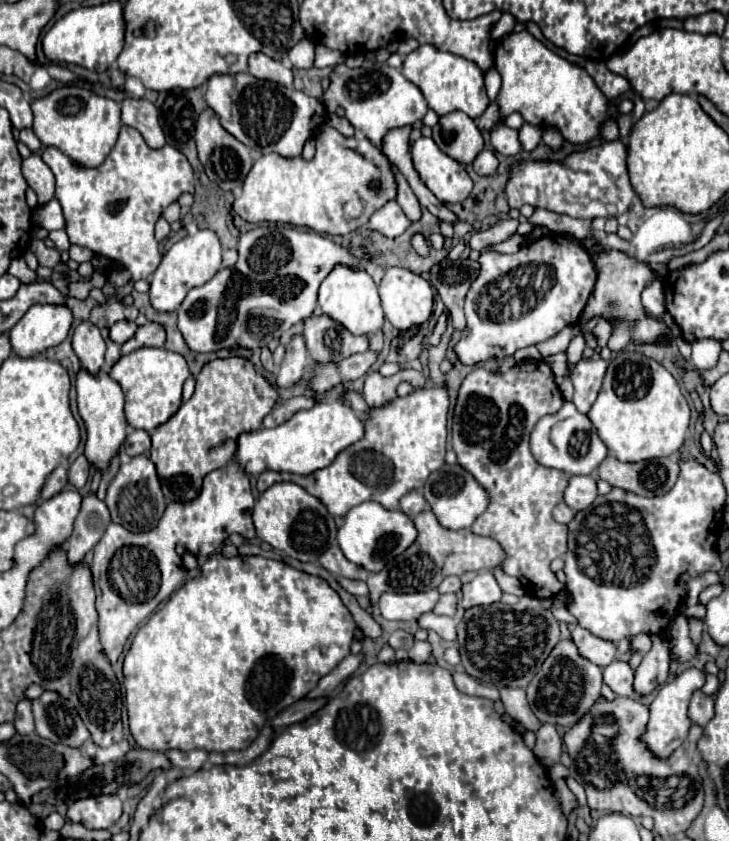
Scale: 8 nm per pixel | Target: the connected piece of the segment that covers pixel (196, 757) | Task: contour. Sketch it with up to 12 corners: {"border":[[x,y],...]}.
{"border":[[203,749],[167,751],[175,767],[199,771],[207,761]]}

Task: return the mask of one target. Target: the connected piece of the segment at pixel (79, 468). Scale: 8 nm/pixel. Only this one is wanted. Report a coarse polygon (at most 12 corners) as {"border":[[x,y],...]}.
{"border":[[79,455],[69,469],[69,483],[75,489],[85,487],[89,463]]}

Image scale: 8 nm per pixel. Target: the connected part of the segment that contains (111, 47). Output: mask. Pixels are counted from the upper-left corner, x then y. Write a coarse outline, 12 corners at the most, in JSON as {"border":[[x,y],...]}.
{"border":[[109,1],[61,17],[43,37],[51,63],[103,73],[123,49]]}

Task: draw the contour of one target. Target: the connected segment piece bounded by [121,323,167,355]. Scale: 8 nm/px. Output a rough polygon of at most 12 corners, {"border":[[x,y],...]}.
{"border":[[145,323],[121,347],[127,355],[141,347],[163,347],[165,329]]}

